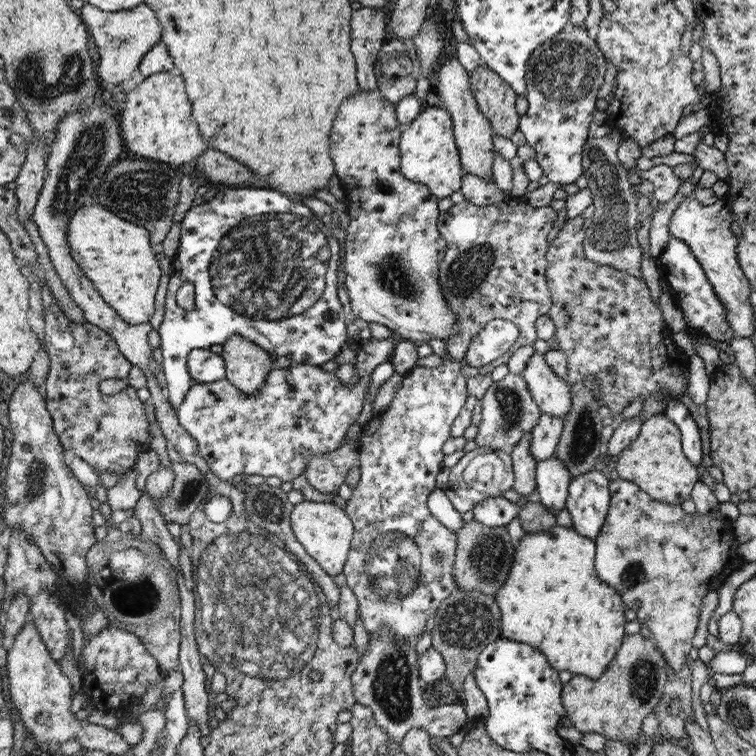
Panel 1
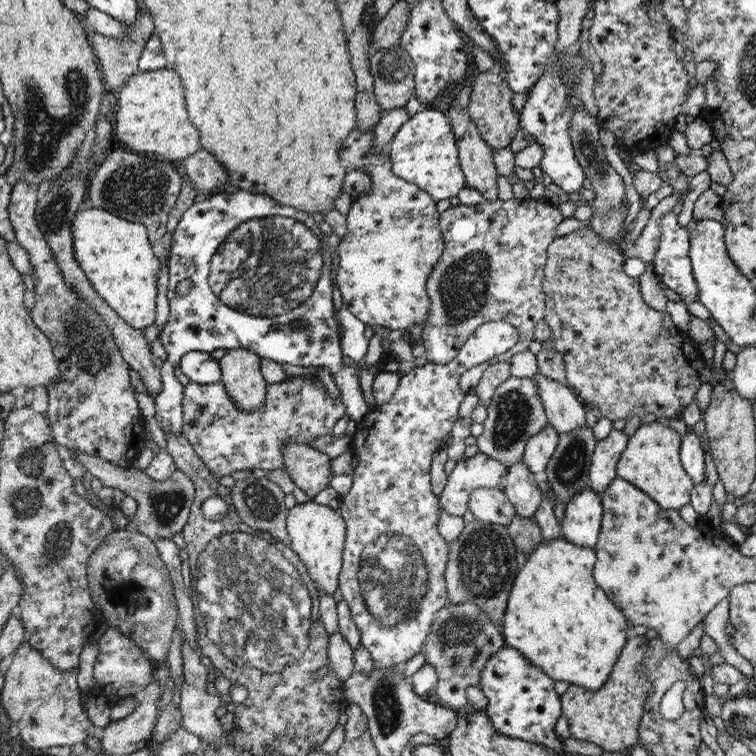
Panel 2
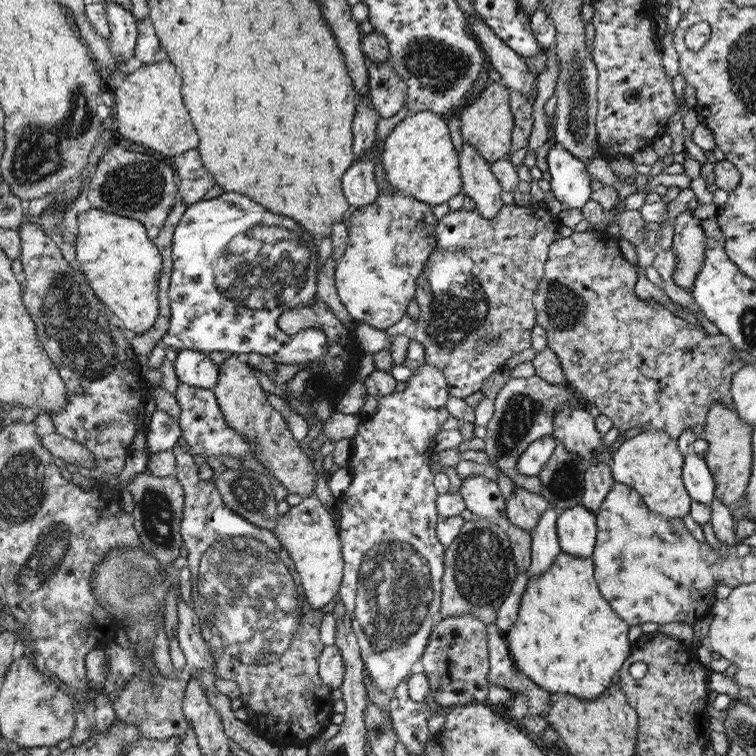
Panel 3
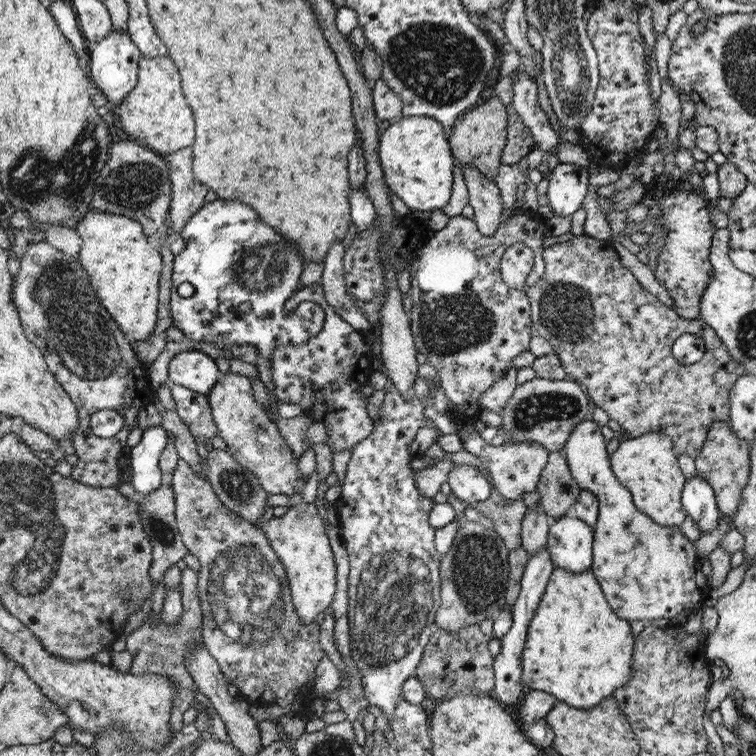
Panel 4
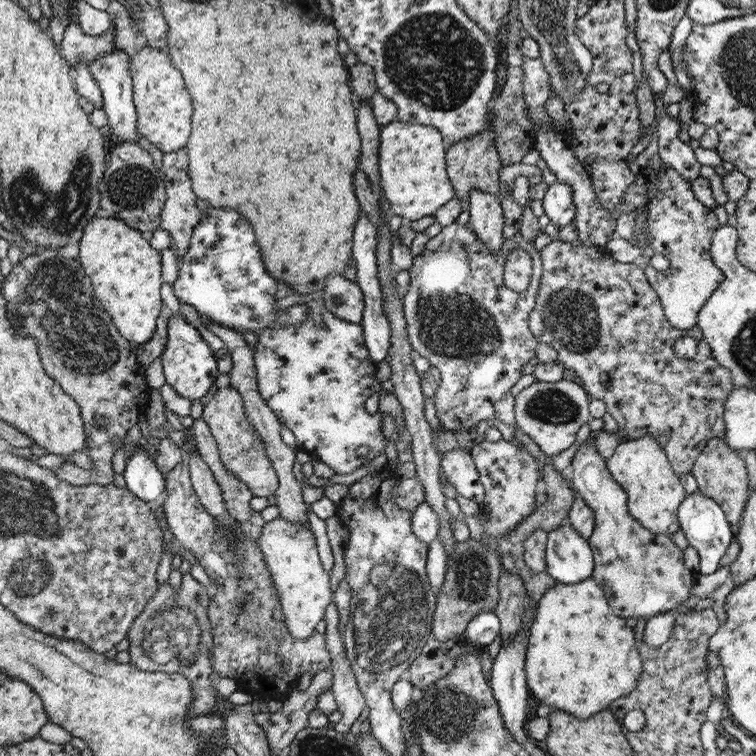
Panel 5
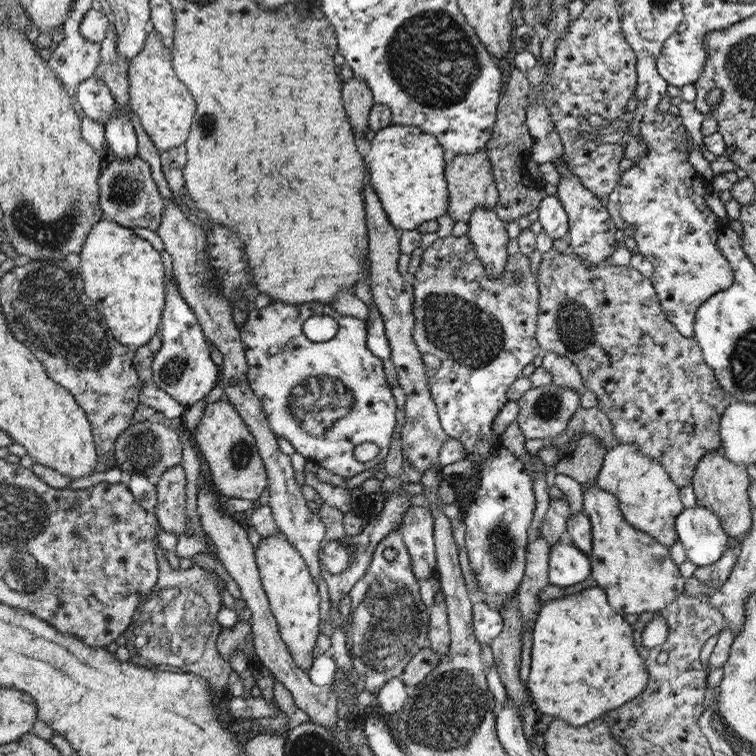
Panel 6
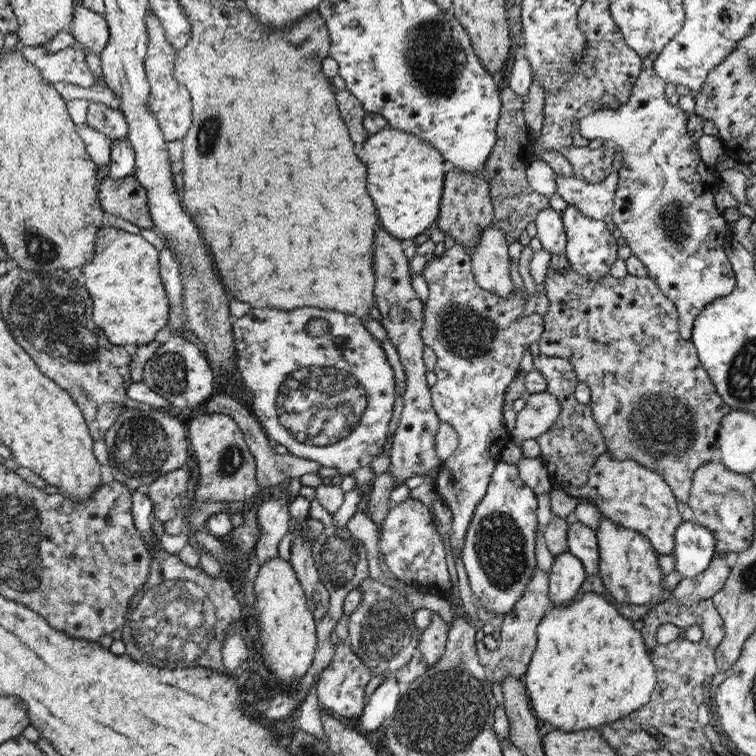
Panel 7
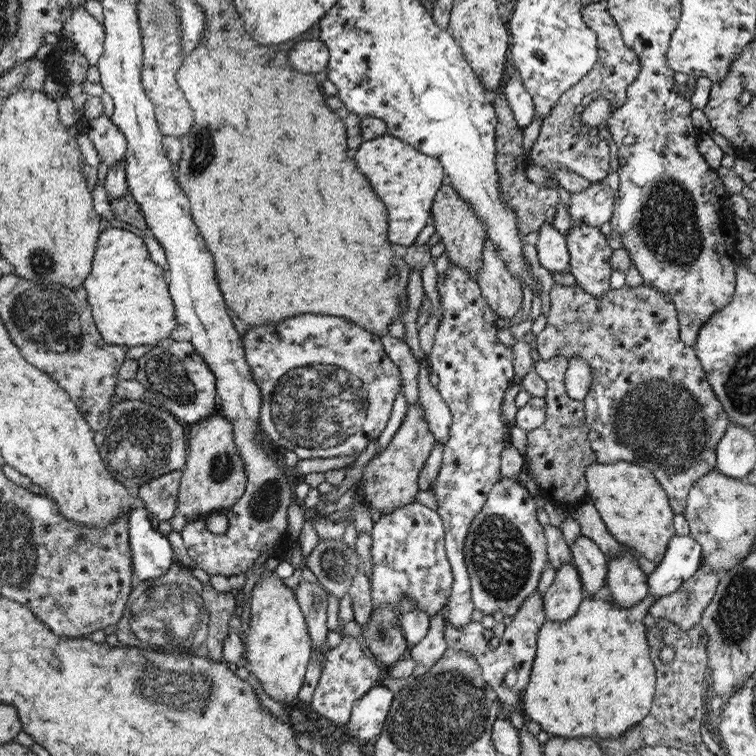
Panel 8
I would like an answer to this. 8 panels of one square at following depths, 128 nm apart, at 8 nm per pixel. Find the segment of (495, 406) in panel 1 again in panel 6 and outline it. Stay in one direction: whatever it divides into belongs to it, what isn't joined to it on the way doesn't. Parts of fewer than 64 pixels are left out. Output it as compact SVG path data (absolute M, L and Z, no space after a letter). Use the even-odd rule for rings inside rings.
M552 383L546 386L532 387L517 400L519 411L515 423L521 428L525 439L553 438L566 430L569 420L581 407L581 393L568 387Z

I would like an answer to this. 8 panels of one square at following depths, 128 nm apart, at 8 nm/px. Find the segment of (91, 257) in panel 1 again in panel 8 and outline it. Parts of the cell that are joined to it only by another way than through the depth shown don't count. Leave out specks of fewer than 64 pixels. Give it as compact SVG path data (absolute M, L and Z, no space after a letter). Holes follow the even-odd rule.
M117 227L103 231L90 274L83 280L83 286L88 300L92 300L92 308L96 308L97 328L101 334L104 332L102 337L107 344L152 346L170 338L178 325L170 284L166 272L152 258L140 236Z

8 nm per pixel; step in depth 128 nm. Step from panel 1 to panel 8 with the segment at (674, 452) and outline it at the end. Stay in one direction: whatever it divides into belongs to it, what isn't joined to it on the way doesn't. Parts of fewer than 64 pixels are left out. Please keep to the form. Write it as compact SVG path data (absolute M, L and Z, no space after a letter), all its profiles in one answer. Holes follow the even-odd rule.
M618 461L614 464L594 462L587 466L587 496L594 503L609 533L638 556L660 563L672 537L675 512L670 499L655 474L646 467Z

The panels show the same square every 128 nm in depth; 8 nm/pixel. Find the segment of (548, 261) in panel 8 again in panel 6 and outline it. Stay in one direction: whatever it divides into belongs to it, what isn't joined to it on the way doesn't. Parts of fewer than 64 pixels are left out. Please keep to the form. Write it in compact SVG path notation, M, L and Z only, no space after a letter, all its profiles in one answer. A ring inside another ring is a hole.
M546 195L537 211L543 231L554 241L568 236L569 218L557 196Z

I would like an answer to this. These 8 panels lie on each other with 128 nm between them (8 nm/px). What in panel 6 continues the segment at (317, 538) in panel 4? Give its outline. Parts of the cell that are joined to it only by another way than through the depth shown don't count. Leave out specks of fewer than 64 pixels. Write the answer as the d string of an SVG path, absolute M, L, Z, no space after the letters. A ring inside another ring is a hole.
M282 531L268 536L268 540L260 541L255 549L255 562L282 640L289 648L294 662L302 670L308 670L313 665L313 650L321 633L319 586L310 576L310 570L300 552L290 544Z

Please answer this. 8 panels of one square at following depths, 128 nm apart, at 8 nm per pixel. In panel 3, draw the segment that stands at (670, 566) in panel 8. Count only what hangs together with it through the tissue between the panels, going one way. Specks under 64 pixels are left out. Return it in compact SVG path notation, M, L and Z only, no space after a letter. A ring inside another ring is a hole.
M694 452L686 453L683 457L682 476L691 499L710 507L716 496L715 480L704 456Z

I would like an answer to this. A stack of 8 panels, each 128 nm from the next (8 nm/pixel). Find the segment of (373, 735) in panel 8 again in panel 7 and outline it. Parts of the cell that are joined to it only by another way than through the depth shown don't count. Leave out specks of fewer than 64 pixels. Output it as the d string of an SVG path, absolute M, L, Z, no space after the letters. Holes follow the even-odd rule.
M394 675L386 676L384 682L367 699L361 715L357 718L357 730L370 732L380 728L380 732L384 734L385 724L395 713L400 697L396 678Z

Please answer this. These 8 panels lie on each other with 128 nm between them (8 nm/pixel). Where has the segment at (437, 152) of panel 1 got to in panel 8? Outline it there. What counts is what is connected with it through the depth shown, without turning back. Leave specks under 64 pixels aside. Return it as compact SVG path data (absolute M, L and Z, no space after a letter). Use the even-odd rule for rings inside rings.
M388 133L375 140L364 141L358 147L354 160L364 176L368 176L376 195L386 207L387 238L391 243L403 244L411 249L418 234L431 221L432 204L444 182L442 163Z

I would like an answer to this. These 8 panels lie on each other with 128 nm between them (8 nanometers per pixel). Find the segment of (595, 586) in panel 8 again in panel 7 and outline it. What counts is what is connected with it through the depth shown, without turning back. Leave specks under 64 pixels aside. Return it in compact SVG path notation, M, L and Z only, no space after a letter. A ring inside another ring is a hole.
M577 521L567 530L568 551L582 562L586 576L598 576L598 540L596 533L582 521Z

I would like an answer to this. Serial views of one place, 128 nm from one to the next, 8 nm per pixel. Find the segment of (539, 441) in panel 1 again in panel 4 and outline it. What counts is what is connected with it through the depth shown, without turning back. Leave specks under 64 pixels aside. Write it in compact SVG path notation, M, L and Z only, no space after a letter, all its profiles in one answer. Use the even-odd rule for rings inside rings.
M473 423L458 424L459 437L463 441L464 450L474 454L480 462L490 470L489 482L494 482L499 495L512 500L522 500L522 494L537 490L537 482L547 463L549 453L542 443L522 442L520 444L503 443L490 445L476 432Z

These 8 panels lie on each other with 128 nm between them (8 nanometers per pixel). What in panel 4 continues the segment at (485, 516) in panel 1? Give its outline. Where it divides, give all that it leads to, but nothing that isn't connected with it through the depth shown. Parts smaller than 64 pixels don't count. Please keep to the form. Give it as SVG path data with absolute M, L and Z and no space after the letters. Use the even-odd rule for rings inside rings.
M452 465L447 474L447 482L451 492L463 502L484 502L490 496L490 482L476 467Z

